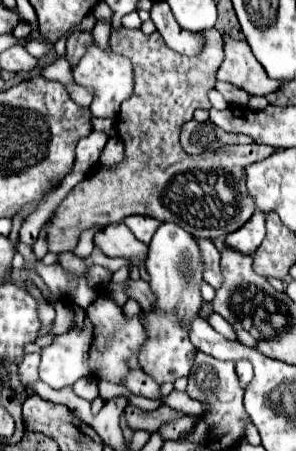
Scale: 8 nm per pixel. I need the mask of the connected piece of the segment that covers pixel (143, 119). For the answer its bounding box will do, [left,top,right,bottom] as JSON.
[45,27,273,253]

